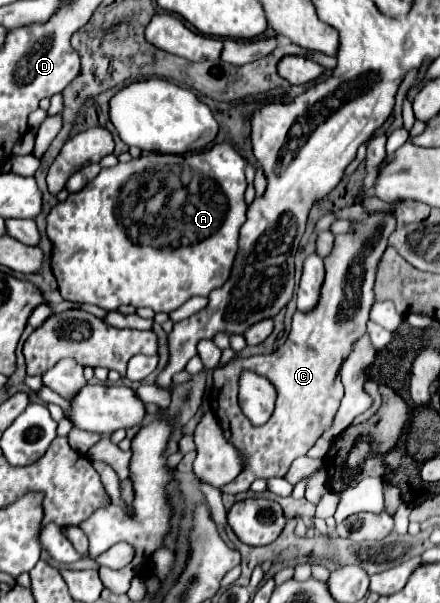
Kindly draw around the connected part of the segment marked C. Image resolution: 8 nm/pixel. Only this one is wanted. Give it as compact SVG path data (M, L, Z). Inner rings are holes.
M370 214L370 218L364 224L354 222L354 228L352 228L350 234L336 236L334 250L324 260L326 280L324 280L322 290L320 290L320 302L308 314L302 314L302 312L294 314L292 330L288 334L288 340L284 342L284 346L280 346L272 354L250 356L250 358L244 358L244 360L232 360L226 366L214 370L214 374L212 374L214 388L212 388L212 394L210 394L210 408L216 414L216 418L220 420L226 440L230 440L230 444L234 444L246 456L244 472L234 482L222 486L220 492L226 492L226 494L228 492L246 492L256 478L284 476L288 472L292 460L296 460L298 456L306 456L306 452L316 444L316 440L324 434L324 430L330 428L330 424L334 422L340 400L344 396L344 388L342 388L338 372L340 372L342 362L350 354L352 344L362 336L362 332L366 332L368 314L370 314L370 308L374 304L372 286L374 286L376 266L380 262L382 252L388 246L388 236L394 230L394 226L396 226L396 220L390 214ZM240 370L252 370L260 376L266 376L278 388L276 410L264 426L252 426L248 422L248 418L242 414L240 406L238 406L236 396L238 396L238 374L240 374Z

